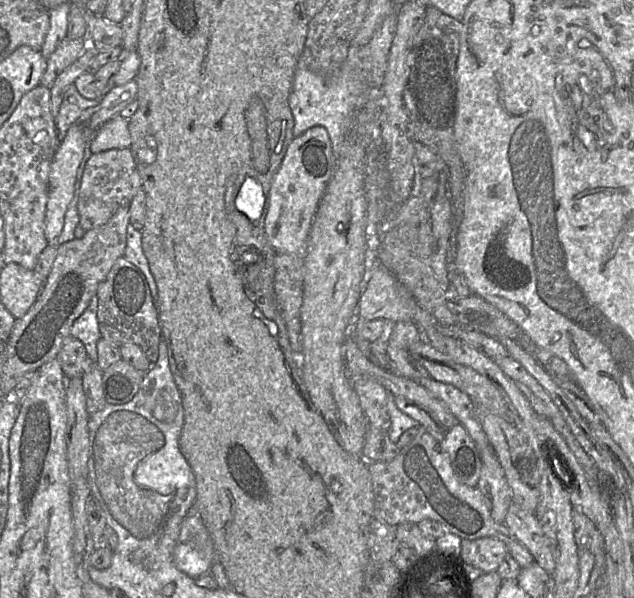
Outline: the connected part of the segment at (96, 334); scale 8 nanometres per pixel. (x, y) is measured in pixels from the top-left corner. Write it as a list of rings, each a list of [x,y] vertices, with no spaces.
[[[95,295],[85,311],[73,323],[70,331],[70,336],[83,343],[88,357],[95,363],[98,361],[97,344],[101,339],[97,312],[98,298]]]

